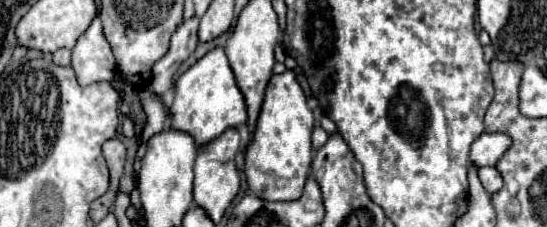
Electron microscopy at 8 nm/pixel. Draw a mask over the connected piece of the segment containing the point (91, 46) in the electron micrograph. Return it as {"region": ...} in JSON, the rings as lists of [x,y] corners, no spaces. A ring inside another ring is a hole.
{"region":[[[94,18],[90,28],[78,38],[78,44],[72,48],[72,64],[78,84],[88,86],[98,80],[112,78],[116,74],[116,60],[102,34],[100,18]]]}

